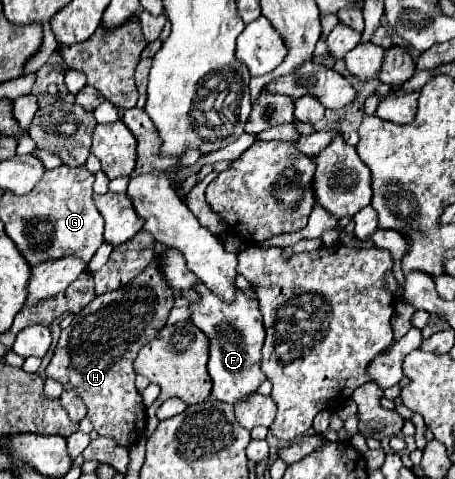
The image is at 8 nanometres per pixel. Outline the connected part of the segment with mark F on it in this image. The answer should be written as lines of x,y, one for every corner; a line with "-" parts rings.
202,283
196,285
194,289
200,293
200,301
190,303
192,321
210,339
210,361
208,361
208,373
212,377
210,397
236,405
248,399
250,395
254,395
260,383
266,381
266,375
260,369
264,327
262,327
256,297
248,299
246,293
238,291
234,303
224,303
222,299
218,299
218,295
214,295

